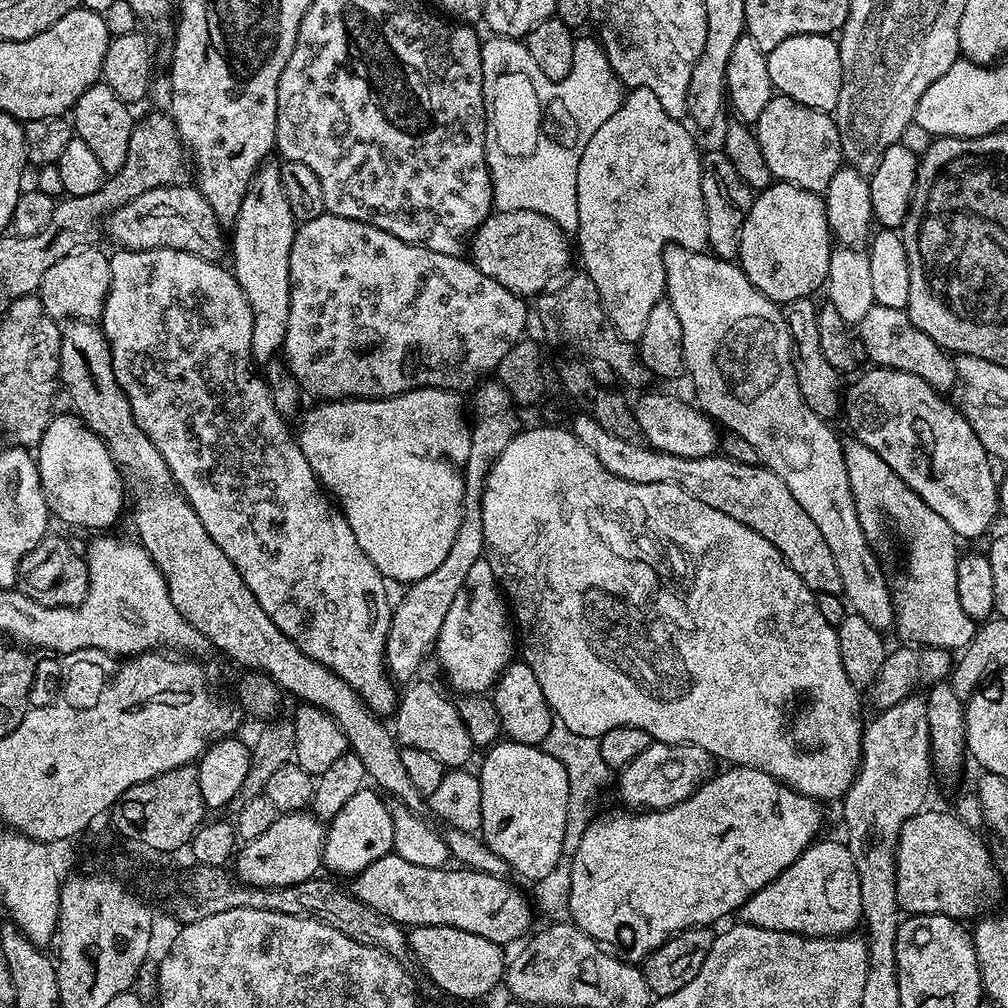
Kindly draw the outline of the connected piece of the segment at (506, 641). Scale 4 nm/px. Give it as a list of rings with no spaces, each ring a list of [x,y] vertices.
[[[487,559],[474,562],[470,574],[466,574],[466,582],[462,582],[462,590],[454,594],[454,602],[450,602],[450,611],[446,613],[446,622],[442,622],[442,630],[434,645],[434,660],[440,663],[444,676],[457,688],[460,694],[484,694],[495,685],[505,668],[514,660],[514,624],[510,619],[510,608],[502,595],[499,580],[494,570],[490,570]]]

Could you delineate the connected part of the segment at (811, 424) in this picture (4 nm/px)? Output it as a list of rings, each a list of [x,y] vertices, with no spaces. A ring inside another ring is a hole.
[[[670,244],[664,249],[664,269],[666,270],[666,298],[674,306],[674,314],[678,314],[678,323],[682,326],[684,366],[687,379],[692,379],[692,388],[696,391],[697,401],[695,400],[695,403],[707,412],[717,425],[746,438],[746,442],[750,442],[750,446],[754,446],[754,450],[758,450],[761,461],[766,467],[774,474],[778,474],[778,478],[782,478],[782,482],[786,482],[786,490],[790,490],[790,494],[794,494],[798,506],[802,506],[802,510],[806,510],[806,514],[813,520],[814,526],[818,526],[818,530],[822,530],[822,538],[826,538],[826,546],[830,546],[830,554],[834,554],[834,566],[838,566],[838,578],[842,578],[842,586],[844,587],[842,596],[847,607],[855,615],[866,618],[866,622],[870,622],[870,626],[876,628],[881,634],[887,633],[887,628],[889,631],[896,623],[894,596],[891,589],[888,590],[888,582],[884,578],[884,570],[880,566],[879,560],[872,553],[873,545],[870,543],[868,535],[862,530],[862,522],[858,522],[858,512],[854,506],[854,496],[850,490],[850,478],[846,474],[844,444],[828,429],[831,427],[821,420],[818,414],[814,414],[814,410],[804,401],[798,390],[798,382],[792,365],[792,335],[788,333],[781,305],[777,304],[775,300],[766,298],[766,294],[757,290],[750,282],[750,278],[746,278],[746,274],[740,269],[739,263],[731,260],[719,260],[717,256],[713,256],[707,251],[691,252],[688,248]]]

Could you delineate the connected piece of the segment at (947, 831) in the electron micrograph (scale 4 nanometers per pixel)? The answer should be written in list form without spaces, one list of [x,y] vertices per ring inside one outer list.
[[[922,810],[911,816],[900,831],[900,841],[896,844],[898,902],[908,914],[971,921],[985,911],[984,903],[1000,892],[1002,877],[997,861],[994,856],[992,860],[987,846],[978,836],[980,834],[963,824],[955,811],[928,811]]]

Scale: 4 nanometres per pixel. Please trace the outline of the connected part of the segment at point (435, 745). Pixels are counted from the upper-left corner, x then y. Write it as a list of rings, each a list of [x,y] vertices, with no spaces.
[[[416,678],[407,685],[408,688],[398,700],[398,707],[394,713],[394,735],[405,748],[426,750],[426,754],[434,754],[438,762],[442,762],[445,769],[460,770],[474,753],[474,745],[466,726],[462,726],[462,718],[458,714],[455,703],[447,700],[428,680]]]

